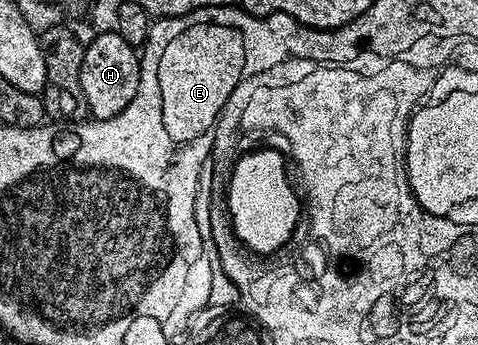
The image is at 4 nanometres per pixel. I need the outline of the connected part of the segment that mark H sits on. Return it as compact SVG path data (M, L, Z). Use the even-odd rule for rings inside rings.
M118 31L97 33L94 39L85 45L85 50L80 80L84 86L84 98L88 98L90 115L96 118L112 118L120 114L128 106L128 102L132 102L132 98L136 98L142 69L139 53Z

